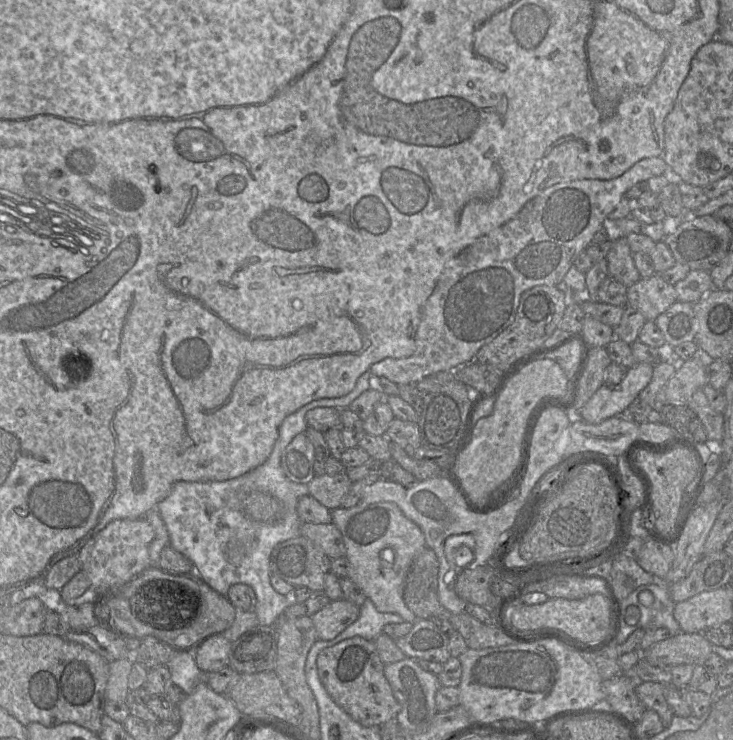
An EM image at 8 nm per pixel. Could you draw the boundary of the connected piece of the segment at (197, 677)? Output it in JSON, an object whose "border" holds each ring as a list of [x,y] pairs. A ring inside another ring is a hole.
{"border":[[[175,651],[167,667],[170,671],[170,682],[179,686],[187,695],[199,683],[205,682],[205,673],[198,668],[193,651]]]}

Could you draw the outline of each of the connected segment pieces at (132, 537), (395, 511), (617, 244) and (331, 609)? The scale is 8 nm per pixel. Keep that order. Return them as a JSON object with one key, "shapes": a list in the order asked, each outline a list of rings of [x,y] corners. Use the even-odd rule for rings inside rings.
{"shapes":[[[[145,518],[118,519],[107,524],[77,553],[83,571],[91,583],[91,593],[115,584],[125,584],[150,567],[149,545],[154,530]]],[[[393,502],[367,504],[331,510],[332,523],[342,534],[345,557],[349,562],[348,578],[357,584],[379,612],[400,615],[414,623],[416,615],[404,601],[407,573],[415,557],[426,547],[424,533]]],[[[626,236],[617,239],[609,250],[606,258],[610,278],[629,287],[641,277],[634,264],[633,253]]],[[[331,600],[311,616],[318,640],[334,639],[357,620],[359,612],[359,607],[348,600]]]]}

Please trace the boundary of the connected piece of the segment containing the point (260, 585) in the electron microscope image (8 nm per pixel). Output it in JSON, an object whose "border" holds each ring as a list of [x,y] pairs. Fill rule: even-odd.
{"border":[[[369,371],[362,374],[354,389],[338,398],[321,398],[311,401],[287,416],[279,428],[278,439],[269,458],[260,466],[233,479],[225,481],[178,481],[168,497],[156,509],[163,519],[169,545],[182,553],[192,563],[194,573],[207,585],[226,596],[230,586],[238,583],[252,587],[256,595],[255,613],[259,625],[275,626],[284,610],[292,603],[288,595],[278,593],[270,583],[270,555],[274,547],[300,535],[302,521],[297,514],[298,500],[309,494],[307,484],[290,481],[281,467],[281,456],[287,445],[308,427],[306,413],[316,407],[347,409],[364,391],[373,386]],[[252,491],[270,494],[281,501],[284,517],[277,523],[254,521],[240,510],[243,499]]]}

